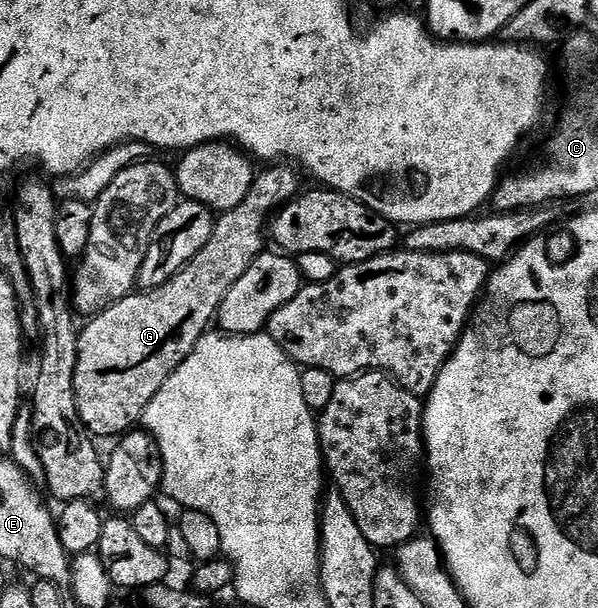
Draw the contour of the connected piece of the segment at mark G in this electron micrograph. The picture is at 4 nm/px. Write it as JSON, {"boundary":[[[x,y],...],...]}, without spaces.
{"boundary":[[[268,165],[265,171],[261,170],[257,174],[256,179],[250,185],[250,193],[246,193],[246,198],[234,209],[219,212],[216,224],[214,225],[214,233],[210,233],[210,241],[206,241],[206,245],[202,245],[202,249],[197,253],[190,262],[178,273],[174,273],[174,277],[170,277],[170,281],[166,281],[166,285],[158,285],[147,289],[137,290],[135,293],[126,296],[122,301],[118,301],[114,305],[110,305],[106,310],[101,311],[99,315],[91,316],[87,320],[88,323],[83,324],[82,330],[79,332],[80,340],[78,341],[78,365],[74,369],[74,393],[78,401],[78,413],[84,422],[84,428],[93,436],[115,435],[120,437],[125,433],[133,430],[141,422],[146,405],[150,405],[150,401],[158,393],[158,389],[162,389],[162,385],[166,385],[166,381],[178,369],[178,365],[182,365],[182,361],[186,361],[186,357],[194,349],[194,345],[209,330],[208,327],[213,326],[214,320],[220,314],[220,306],[226,297],[226,293],[230,293],[230,288],[242,278],[242,273],[246,273],[246,269],[250,269],[250,265],[254,265],[254,261],[259,255],[264,254],[266,250],[266,228],[270,223],[270,213],[280,210],[284,204],[289,203],[291,199],[295,199],[301,194],[300,179],[296,176],[297,168],[292,165]]]}

